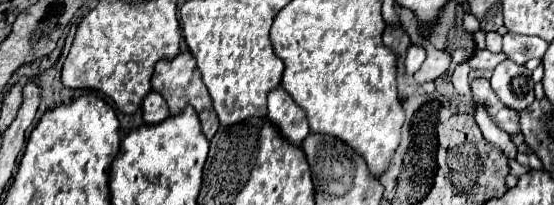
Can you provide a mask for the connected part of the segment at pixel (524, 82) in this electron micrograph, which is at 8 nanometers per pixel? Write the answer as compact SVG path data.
M505 59L495 67L491 87L495 95L515 111L523 111L535 101L531 71L525 65L517 65L511 59Z

